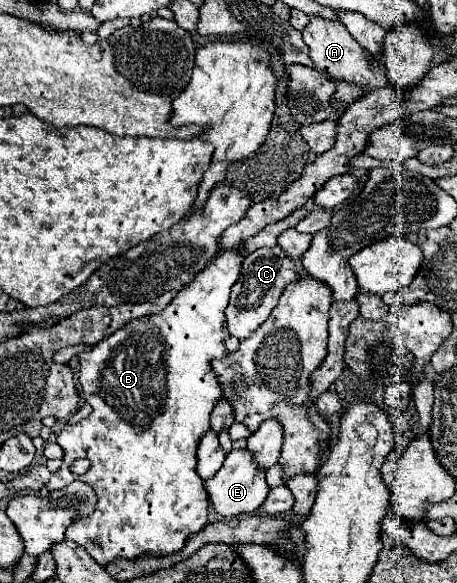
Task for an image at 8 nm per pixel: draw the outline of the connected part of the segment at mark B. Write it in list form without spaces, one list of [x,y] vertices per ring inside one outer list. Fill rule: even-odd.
[[[238,244],[238,248],[230,248],[230,250],[224,250],[220,256],[216,256],[196,278],[194,282],[186,284],[174,298],[172,302],[160,312],[160,314],[150,314],[150,316],[142,316],[142,318],[136,318],[134,322],[128,322],[126,326],[122,326],[120,330],[116,330],[114,334],[110,334],[108,338],[104,338],[102,342],[98,342],[96,346],[92,346],[90,350],[78,354],[78,360],[80,360],[80,384],[82,384],[82,396],[88,404],[92,404],[92,414],[86,416],[84,420],[80,420],[78,424],[66,424],[62,428],[62,432],[58,434],[58,444],[60,448],[64,450],[64,456],[62,456],[62,466],[60,470],[52,472],[52,478],[48,482],[48,492],[56,492],[60,488],[64,488],[66,484],[74,482],[74,480],[80,480],[80,482],[86,482],[88,486],[94,488],[96,496],[98,496],[98,504],[96,504],[96,510],[82,518],[80,522],[72,524],[68,530],[66,530],[66,538],[76,542],[78,546],[82,546],[100,566],[108,566],[110,562],[114,560],[136,560],[140,556],[170,556],[170,554],[176,554],[184,548],[186,540],[190,534],[196,534],[200,532],[206,524],[208,524],[208,494],[204,490],[204,482],[198,478],[196,474],[196,448],[198,448],[198,442],[202,438],[202,434],[206,434],[210,430],[210,412],[212,408],[216,406],[216,402],[222,398],[222,388],[218,384],[218,378],[210,366],[210,362],[214,358],[222,358],[228,350],[224,346],[226,338],[230,336],[228,330],[226,330],[226,316],[224,316],[224,310],[228,306],[228,298],[230,298],[230,290],[232,286],[236,284],[238,276],[240,276],[240,266],[242,266],[242,260],[244,260],[244,244]],[[74,458],[88,458],[90,460],[90,470],[84,474],[84,476],[76,476],[68,470],[70,462],[74,462]]]

